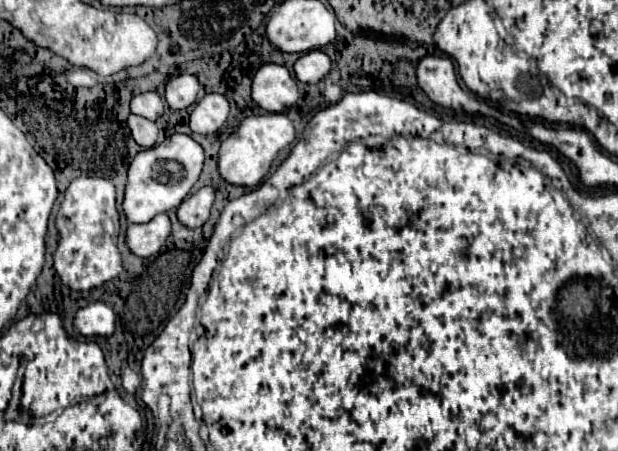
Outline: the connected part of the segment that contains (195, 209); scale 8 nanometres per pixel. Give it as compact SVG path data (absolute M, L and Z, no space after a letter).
M203 187L195 195L187 197L177 209L179 223L189 229L201 227L209 219L209 209L213 205L213 199L215 199L215 195L213 195L211 187Z

